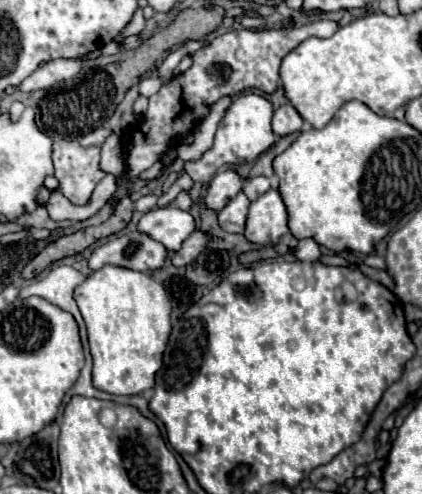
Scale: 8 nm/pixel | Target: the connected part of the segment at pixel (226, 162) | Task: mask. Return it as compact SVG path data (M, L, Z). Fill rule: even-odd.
M240 94L238 98L234 98L234 102L230 104L230 108L226 110L224 118L218 124L212 148L206 150L198 160L186 162L186 172L192 176L192 180L208 186L212 176L220 168L236 166L236 164L244 164L244 162L254 162L262 152L266 152L276 142L276 136L270 126L272 112L274 112L274 108L264 96Z

